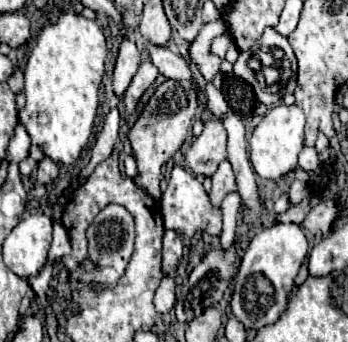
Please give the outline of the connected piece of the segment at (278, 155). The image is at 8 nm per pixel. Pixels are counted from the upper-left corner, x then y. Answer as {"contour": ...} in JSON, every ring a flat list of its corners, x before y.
{"contour":[[281,104,263,116,261,124,255,128,249,140,249,160,253,164,253,170,261,178,279,180,287,172,295,172,297,180,303,180,303,182,309,180,309,174,297,166,297,156,303,150,303,126,305,126,305,114,295,104,293,106]]}

